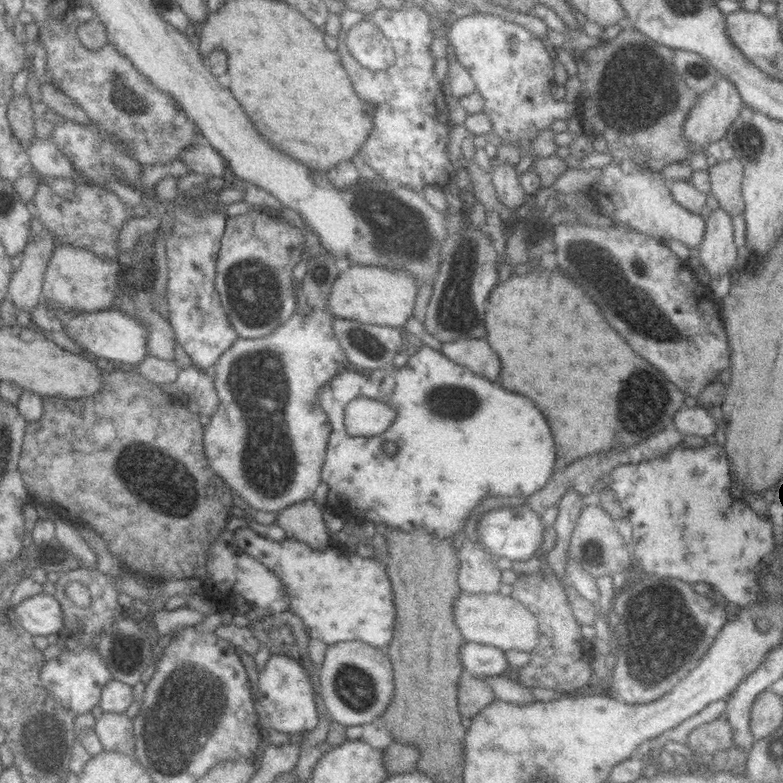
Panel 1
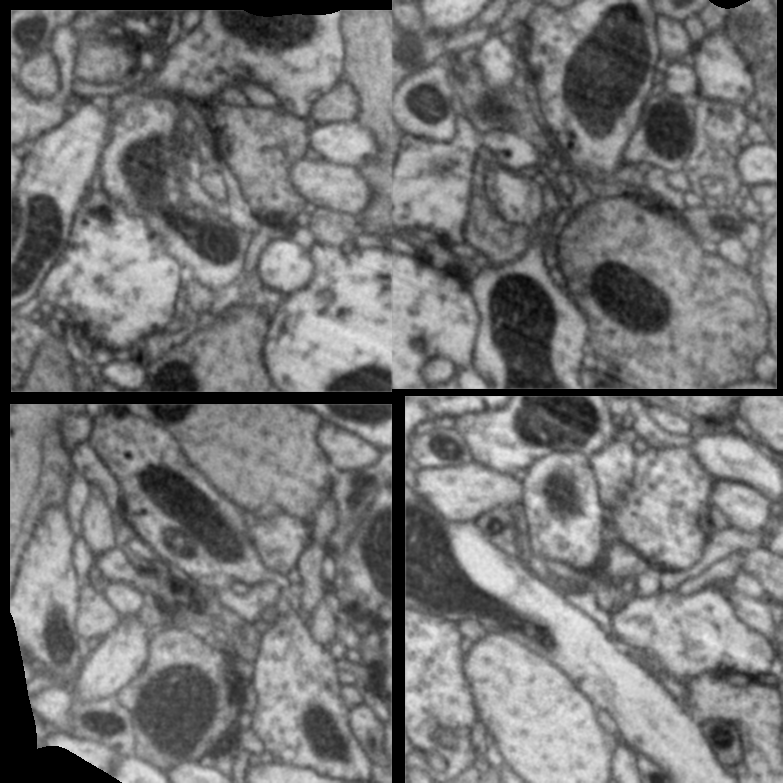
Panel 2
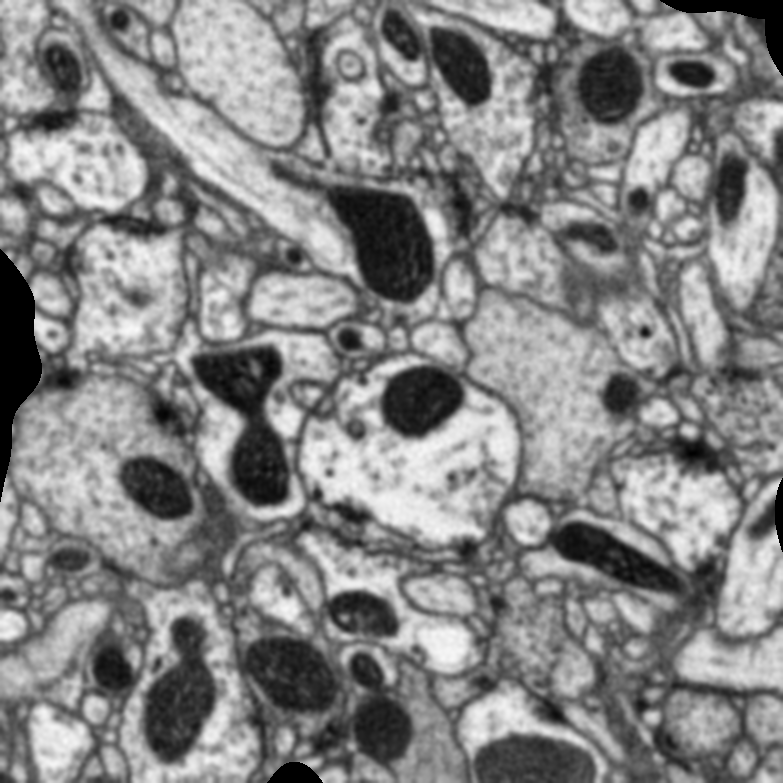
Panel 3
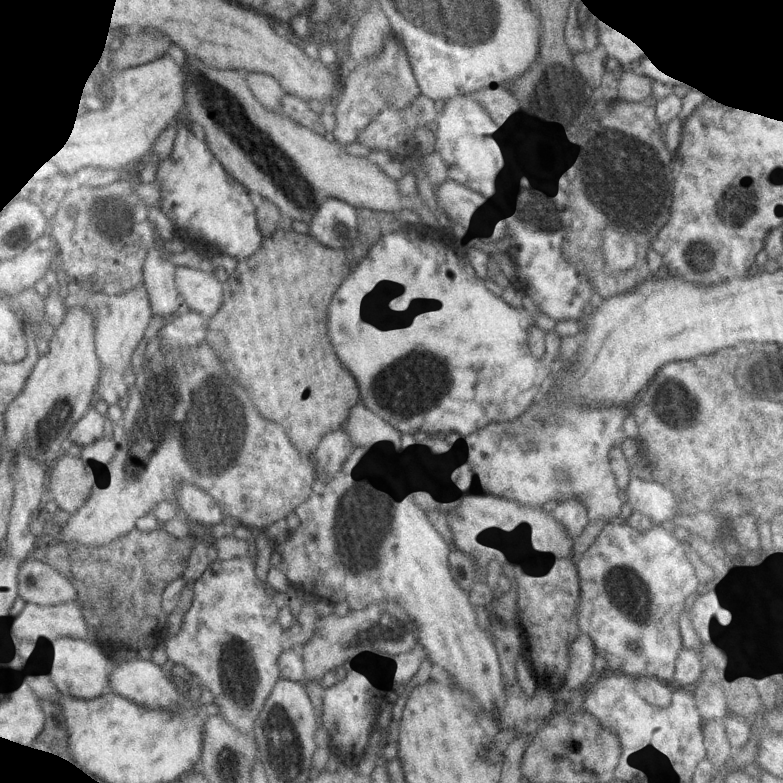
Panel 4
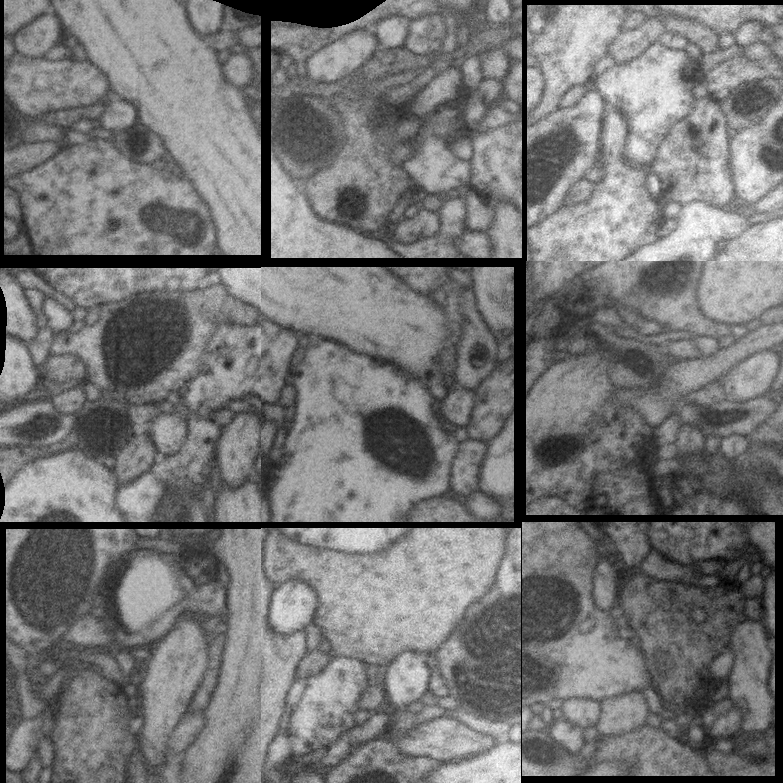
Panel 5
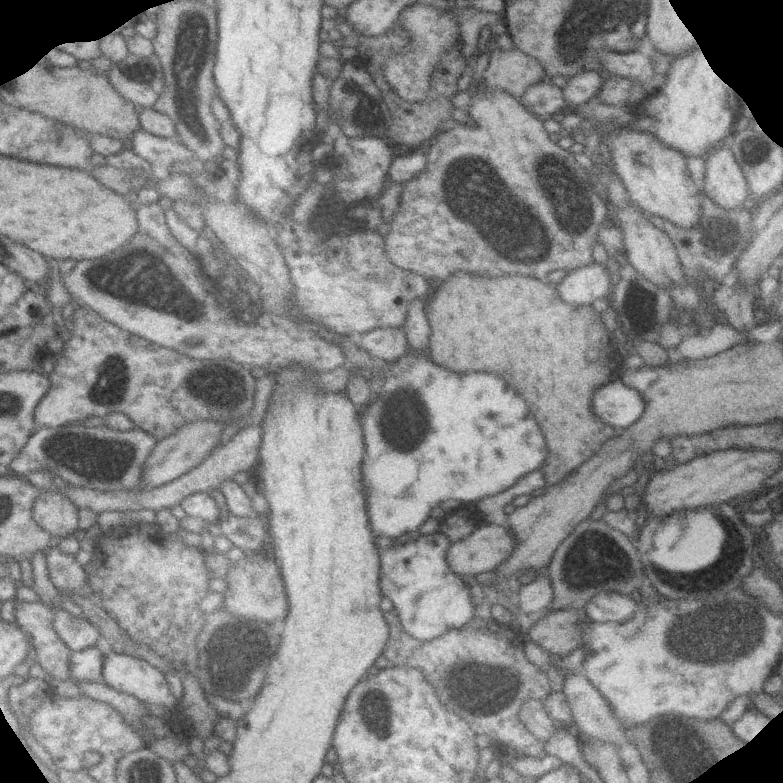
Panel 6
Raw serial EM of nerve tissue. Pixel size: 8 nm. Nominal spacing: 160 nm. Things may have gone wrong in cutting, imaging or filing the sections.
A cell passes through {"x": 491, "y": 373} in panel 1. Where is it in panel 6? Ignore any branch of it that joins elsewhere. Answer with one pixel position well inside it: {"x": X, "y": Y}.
{"x": 389, "y": 344}

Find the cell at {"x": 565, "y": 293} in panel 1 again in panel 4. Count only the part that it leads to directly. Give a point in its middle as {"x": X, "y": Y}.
{"x": 270, "y": 333}

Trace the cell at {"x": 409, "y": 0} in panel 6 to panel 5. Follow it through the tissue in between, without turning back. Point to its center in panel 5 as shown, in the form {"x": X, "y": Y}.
{"x": 747, "y": 682}

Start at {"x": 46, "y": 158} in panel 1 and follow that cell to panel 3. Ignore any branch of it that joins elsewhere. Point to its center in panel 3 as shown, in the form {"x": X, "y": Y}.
{"x": 54, "y": 204}

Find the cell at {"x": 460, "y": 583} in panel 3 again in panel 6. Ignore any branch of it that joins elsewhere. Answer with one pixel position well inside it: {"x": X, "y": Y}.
{"x": 483, "y": 550}

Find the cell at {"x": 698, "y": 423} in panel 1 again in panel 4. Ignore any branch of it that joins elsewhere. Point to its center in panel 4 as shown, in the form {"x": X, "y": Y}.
{"x": 202, "y": 291}

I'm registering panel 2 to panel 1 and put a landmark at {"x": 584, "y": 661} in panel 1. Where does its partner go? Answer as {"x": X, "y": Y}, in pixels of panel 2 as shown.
{"x": 224, "y": 137}

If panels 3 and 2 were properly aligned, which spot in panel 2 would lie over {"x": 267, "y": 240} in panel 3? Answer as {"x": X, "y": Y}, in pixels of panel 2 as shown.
{"x": 524, "y": 551}

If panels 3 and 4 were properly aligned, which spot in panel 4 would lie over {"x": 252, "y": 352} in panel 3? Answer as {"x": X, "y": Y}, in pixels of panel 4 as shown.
{"x": 540, "y": 492}

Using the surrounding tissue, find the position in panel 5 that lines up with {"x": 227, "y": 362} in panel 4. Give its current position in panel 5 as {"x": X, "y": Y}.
{"x": 465, "y": 637}

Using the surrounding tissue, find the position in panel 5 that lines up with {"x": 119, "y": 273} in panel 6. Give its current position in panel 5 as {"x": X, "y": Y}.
{"x": 686, "y": 267}

